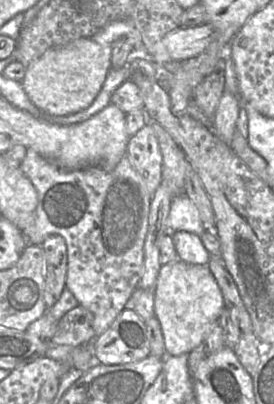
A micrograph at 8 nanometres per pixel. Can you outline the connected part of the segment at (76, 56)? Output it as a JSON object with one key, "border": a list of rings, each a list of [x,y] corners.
{"border":[[[80,38],[66,45],[46,50],[27,68],[21,81],[30,101],[47,117],[69,115],[86,109],[98,95],[111,69],[112,46],[101,45],[93,38]]]}

